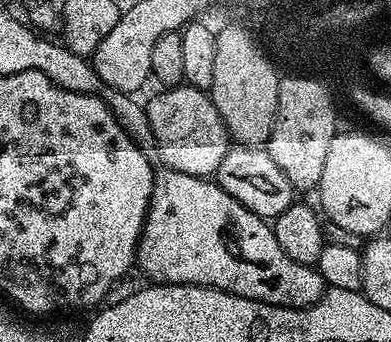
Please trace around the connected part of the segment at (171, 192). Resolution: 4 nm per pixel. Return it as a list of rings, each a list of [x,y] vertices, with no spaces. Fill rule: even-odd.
[[[169,168],[159,169],[155,173],[150,207],[138,241],[136,266],[154,284],[207,286],[269,306],[293,306],[296,310],[304,310],[316,304],[328,289],[325,278],[314,266],[305,266],[292,260],[292,256],[280,248],[267,219],[256,216],[244,208],[244,204],[228,196],[228,192],[224,192],[217,181],[188,176]]]

